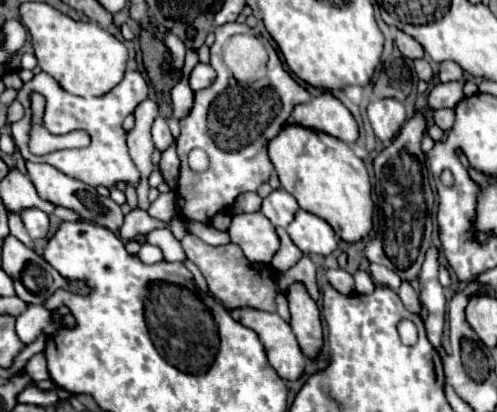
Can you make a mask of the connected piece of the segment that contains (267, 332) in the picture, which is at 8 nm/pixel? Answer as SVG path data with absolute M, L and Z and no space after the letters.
M235 308L231 316L243 326L257 332L261 338L269 364L283 380L297 380L305 368L305 356L297 344L291 326L277 312L263 312L255 308Z

